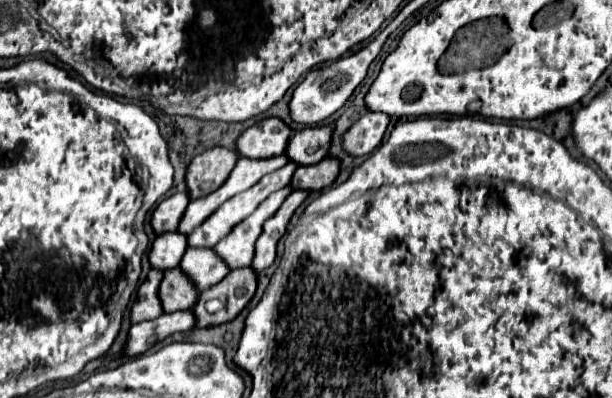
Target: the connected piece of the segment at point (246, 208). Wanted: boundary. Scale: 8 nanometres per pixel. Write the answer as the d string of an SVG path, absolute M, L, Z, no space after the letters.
M287 163L283 169L279 169L275 173L269 173L267 177L263 177L263 181L259 181L259 185L253 185L251 189L247 189L247 191L237 193L235 197L231 197L231 201L227 201L227 205L221 205L203 225L199 225L199 229L195 229L195 233L191 233L191 237L187 237L187 247L197 247L197 249L201 249L201 247L207 247L207 249L215 247L239 221L243 221L245 217L249 217L259 207L259 203L263 199L267 199L273 191L287 187L289 181L291 181L291 177L293 177L293 173L295 173L295 169L297 169L295 163Z

